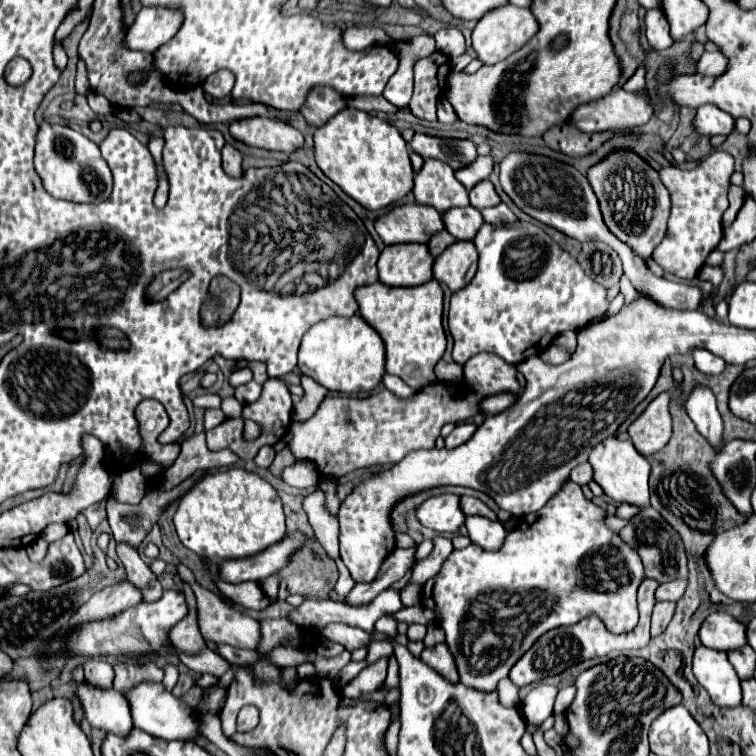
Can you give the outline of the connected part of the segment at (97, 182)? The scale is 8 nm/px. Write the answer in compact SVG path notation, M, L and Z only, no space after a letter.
M49 122L39 124L35 138L35 170L41 176L45 190L55 198L91 204L103 202L111 194L111 170L101 158L99 146L69 126Z

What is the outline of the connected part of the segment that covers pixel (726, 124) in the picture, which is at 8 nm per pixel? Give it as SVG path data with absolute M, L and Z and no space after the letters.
M703 104L697 108L695 128L699 134L715 136L715 134L731 134L733 132L733 118L717 108L715 104Z

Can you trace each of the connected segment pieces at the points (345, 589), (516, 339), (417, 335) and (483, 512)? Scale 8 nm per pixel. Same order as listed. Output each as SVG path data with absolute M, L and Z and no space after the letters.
M337 558L335 563L338 567L339 578L336 582L334 590L338 595L347 596L356 585L356 582L351 578L351 575L341 558Z
M517 222L507 226L483 224L473 244L479 252L479 270L471 284L455 292L449 308L449 332L455 340L453 360L465 364L469 358L481 352L491 352L503 358L507 364L519 364L529 356L539 356L545 352L551 342L565 330L579 330L591 318L601 316L609 308L607 288L595 284L579 262L565 252L551 236L531 222Z
M437 280L417 288L393 288L383 282L361 286L355 290L359 312L385 342L387 372L399 376L407 386L419 392L425 386L437 384L433 374L435 364L443 358L447 338L443 330L443 290Z
M463 496L463 498L461 498L461 510L463 510L467 516L479 514L479 516L485 516L485 518L489 518L489 520L497 520L497 514L495 514L491 508L487 508L481 500L471 498L471 496Z

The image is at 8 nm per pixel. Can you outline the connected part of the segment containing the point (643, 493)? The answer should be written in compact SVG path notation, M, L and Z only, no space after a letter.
M607 438L605 442L597 444L589 456L589 464L593 466L593 480L603 488L603 492L615 500L625 502L637 508L649 506L649 462L643 454L635 450L631 440L617 440Z

